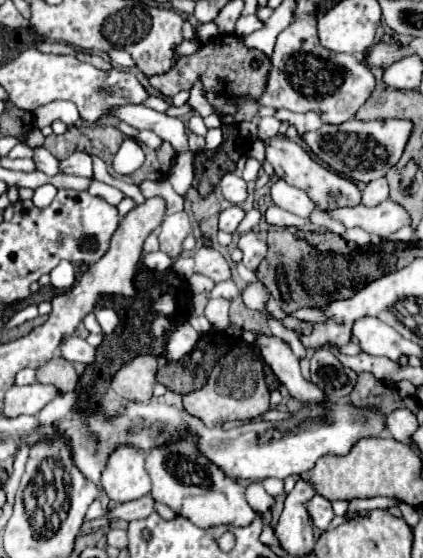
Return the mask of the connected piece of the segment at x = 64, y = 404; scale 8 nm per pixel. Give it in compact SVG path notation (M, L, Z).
M58 393L56 399L52 403L48 403L38 413L38 425L40 427L46 427L50 423L56 423L64 415L68 415L68 411L72 409L72 405L74 405L74 393Z

